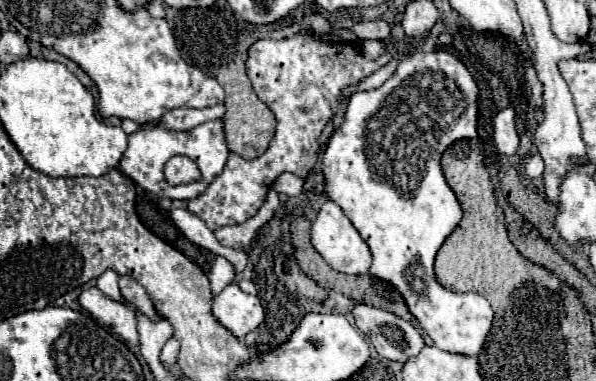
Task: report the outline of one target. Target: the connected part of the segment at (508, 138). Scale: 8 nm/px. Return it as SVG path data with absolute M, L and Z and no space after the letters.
M507 106L505 110L497 112L493 118L493 140L503 156L513 156L519 148L519 134L515 130L515 110Z

